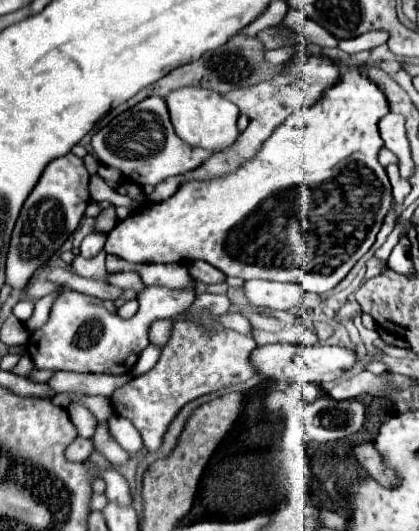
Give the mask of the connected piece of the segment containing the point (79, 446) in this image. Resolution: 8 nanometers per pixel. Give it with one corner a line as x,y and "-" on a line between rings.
77,437
67,449
65,449
65,457
69,461
85,461
89,459
93,451
93,443
89,439
83,439
83,437

